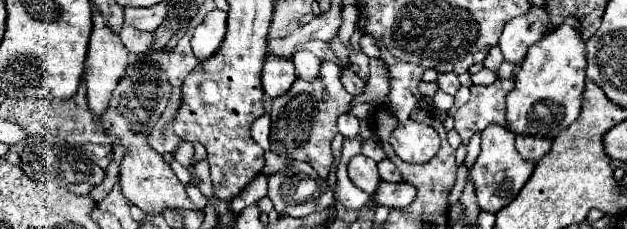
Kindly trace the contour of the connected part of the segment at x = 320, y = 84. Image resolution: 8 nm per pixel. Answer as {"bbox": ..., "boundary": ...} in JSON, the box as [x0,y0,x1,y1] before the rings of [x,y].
{"bbox":[270,63,352,179],"boundary":[[[322,63],[320,65],[320,75],[312,81],[296,79],[294,85],[290,87],[288,93],[282,97],[276,97],[272,103],[272,129],[270,129],[270,151],[282,155],[282,157],[292,157],[298,161],[306,161],[314,167],[314,171],[326,179],[330,173],[330,167],[334,163],[334,155],[330,149],[330,143],[334,135],[338,133],[336,129],[336,119],[338,115],[346,113],[350,109],[352,95],[344,91],[340,83],[340,67],[336,63]]]}

